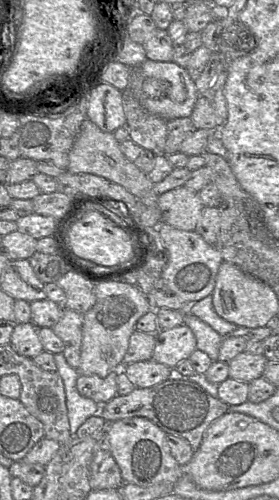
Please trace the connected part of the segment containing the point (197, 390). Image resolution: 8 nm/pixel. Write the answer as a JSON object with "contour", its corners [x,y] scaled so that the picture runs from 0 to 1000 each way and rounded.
{"contour":[[[602,758],[530,776],[487,774],[455,790],[416,790],[362,810],[355,830],[384,844],[473,834],[516,834],[591,866],[667,878],[695,902],[724,886],[731,866],[785,834],[821,822],[821,810],[749,788],[692,762]]]}

